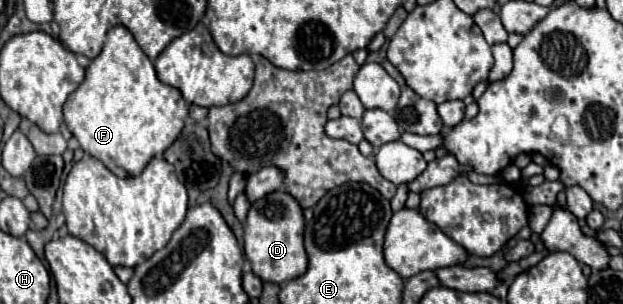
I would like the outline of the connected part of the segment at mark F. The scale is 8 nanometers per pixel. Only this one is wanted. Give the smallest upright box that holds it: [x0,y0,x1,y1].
[63,27,187,177]

